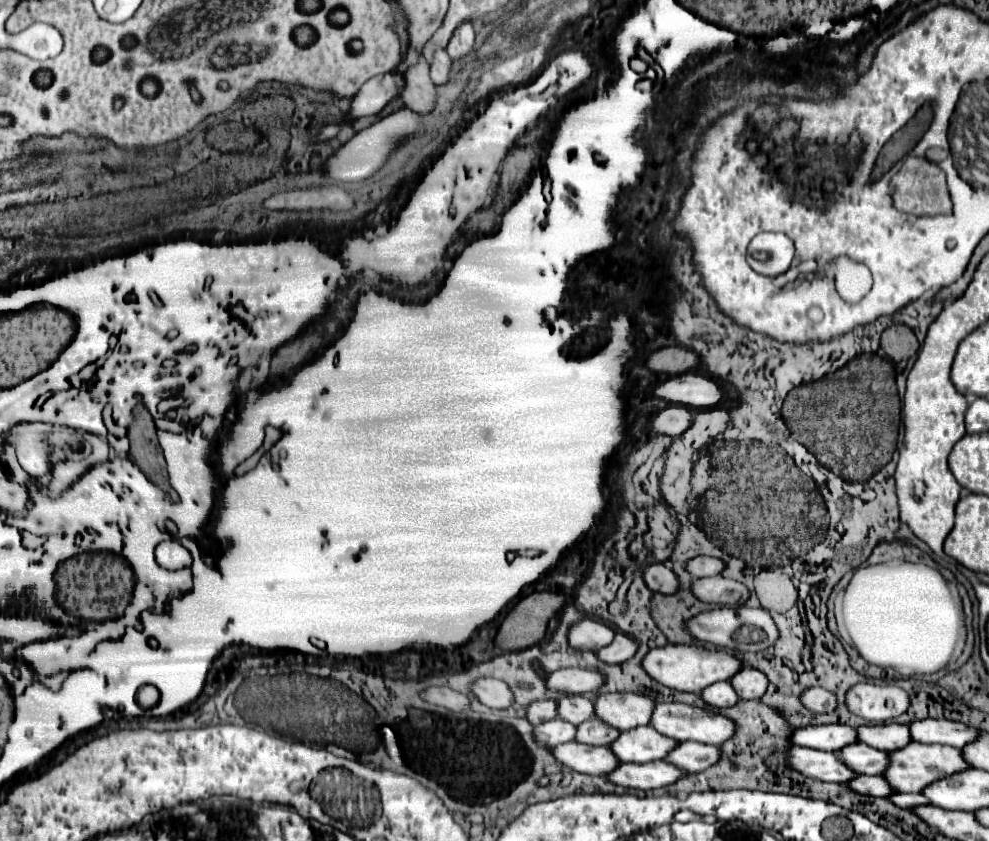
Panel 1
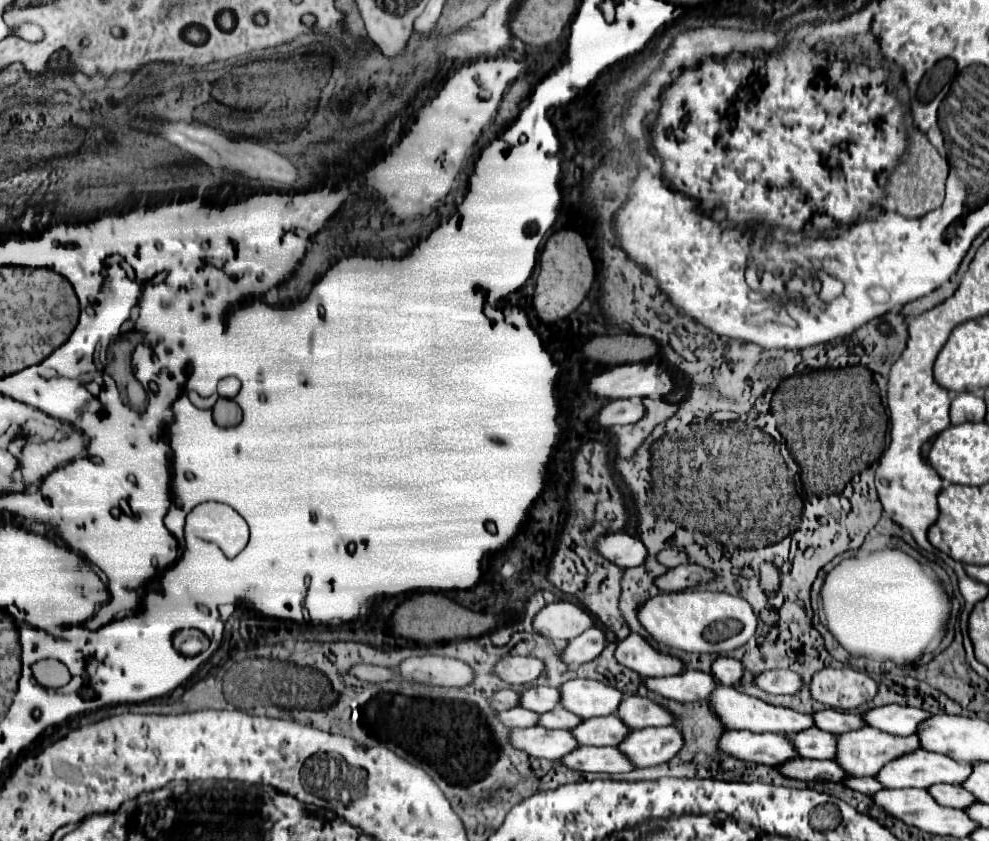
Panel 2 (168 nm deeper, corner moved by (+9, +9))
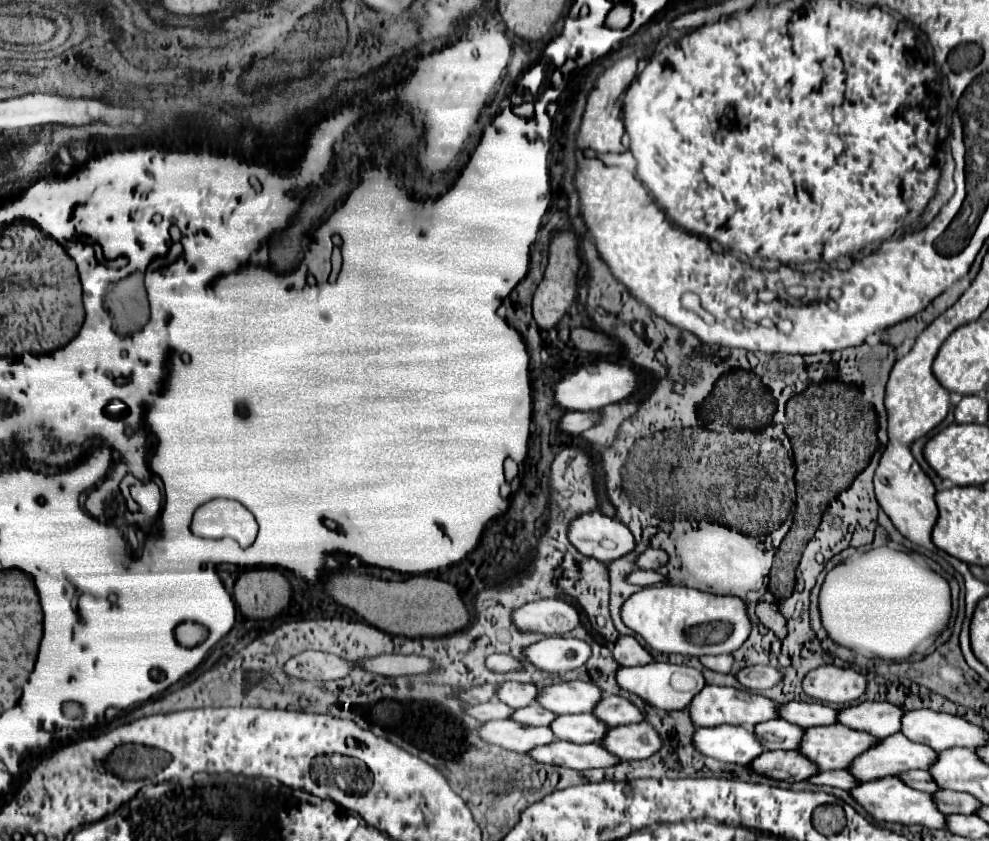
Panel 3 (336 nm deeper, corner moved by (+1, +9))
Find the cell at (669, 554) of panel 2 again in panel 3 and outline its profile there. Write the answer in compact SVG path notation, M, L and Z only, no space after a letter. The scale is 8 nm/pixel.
M648 548L648 550L644 550L636 560L634 560L634 564L638 566L638 568L652 568L652 570L658 570L662 564L666 564L668 562L668 554L664 552L664 550L654 550L654 548Z

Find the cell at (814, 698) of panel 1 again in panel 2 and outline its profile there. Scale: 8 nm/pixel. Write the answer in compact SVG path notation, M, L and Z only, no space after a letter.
M768 670L756 678L758 688L768 694L788 694L794 696L802 690L802 678L792 670Z

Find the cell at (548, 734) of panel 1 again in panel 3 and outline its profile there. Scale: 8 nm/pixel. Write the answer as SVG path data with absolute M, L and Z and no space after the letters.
M488 700L488 702L480 702L480 704L468 704L466 712L484 722L484 720L500 720L500 718L508 718L510 716L510 706L502 704L500 700Z

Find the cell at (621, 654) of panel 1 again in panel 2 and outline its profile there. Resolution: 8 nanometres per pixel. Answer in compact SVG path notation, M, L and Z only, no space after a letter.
M592 626L588 628L586 632L582 632L582 636L570 640L568 648L564 650L562 654L562 660L568 664L568 666L580 666L580 664L586 664L594 658L598 658L602 654L602 650L606 648L606 636L600 628Z

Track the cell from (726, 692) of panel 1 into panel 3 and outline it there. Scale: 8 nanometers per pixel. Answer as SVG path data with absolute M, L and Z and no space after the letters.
M650 662L642 666L620 666L616 670L616 682L622 690L632 692L640 696L644 702L662 708L662 710L682 710L686 704L690 704L692 696L696 696L704 688L704 676L702 672L690 668L690 666L678 666L678 664L668 664L668 662Z

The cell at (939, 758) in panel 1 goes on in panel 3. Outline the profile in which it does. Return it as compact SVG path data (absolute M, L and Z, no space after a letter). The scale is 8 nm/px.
M842 724L804 728L798 752L818 766L818 770L848 768L850 760L876 744L878 738L868 732L858 732Z

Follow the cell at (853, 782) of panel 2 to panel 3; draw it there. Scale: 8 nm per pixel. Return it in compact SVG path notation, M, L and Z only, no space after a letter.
M846 770L818 772L818 774L810 776L808 782L816 784L816 786L834 786L834 788L842 788L842 790L850 790L856 784L854 776L850 776L850 772L846 772Z

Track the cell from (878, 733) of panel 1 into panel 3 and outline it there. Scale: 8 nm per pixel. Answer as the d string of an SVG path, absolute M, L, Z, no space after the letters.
M786 702L786 704L778 704L776 712L778 712L778 718L782 718L786 722L792 720L790 724L808 722L808 724L798 724L802 728L834 724L834 716L836 716L834 708L830 708L826 704L818 704L818 702Z

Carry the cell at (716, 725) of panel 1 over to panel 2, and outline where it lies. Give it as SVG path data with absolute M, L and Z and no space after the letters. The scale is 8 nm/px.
M626 696L622 700L622 708L618 708L618 716L626 726L634 730L642 730L648 726L660 728L676 724L676 716L670 710L642 696Z

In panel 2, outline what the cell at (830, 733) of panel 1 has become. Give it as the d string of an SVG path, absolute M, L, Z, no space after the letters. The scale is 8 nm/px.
M718 686L712 696L710 696L710 706L714 708L714 712L720 716L720 720L726 724L726 728L730 730L750 730L750 732L776 732L776 734L788 734L794 736L802 730L814 728L814 718L810 714L800 714L796 710L788 710L788 708L780 708L780 706L772 706L766 704L758 698L752 698L748 694L738 692L736 688L726 688L726 686Z

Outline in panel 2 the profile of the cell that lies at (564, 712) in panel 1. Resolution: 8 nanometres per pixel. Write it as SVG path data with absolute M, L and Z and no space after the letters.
M532 686L520 698L522 708L528 708L528 710L538 712L538 714L550 712L558 704L560 704L560 690L558 688L546 688L546 686Z

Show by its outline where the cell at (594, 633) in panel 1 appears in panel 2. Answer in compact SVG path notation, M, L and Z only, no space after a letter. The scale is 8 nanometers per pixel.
M552 602L552 604L548 604L548 606L534 618L534 630L536 630L538 634L550 638L550 640L560 638L560 640L568 640L568 642L570 642L570 640L574 640L576 636L580 636L580 634L582 634L586 628L590 628L590 626L594 626L592 616L590 616L586 610L582 610L580 606L572 604L572 602Z

